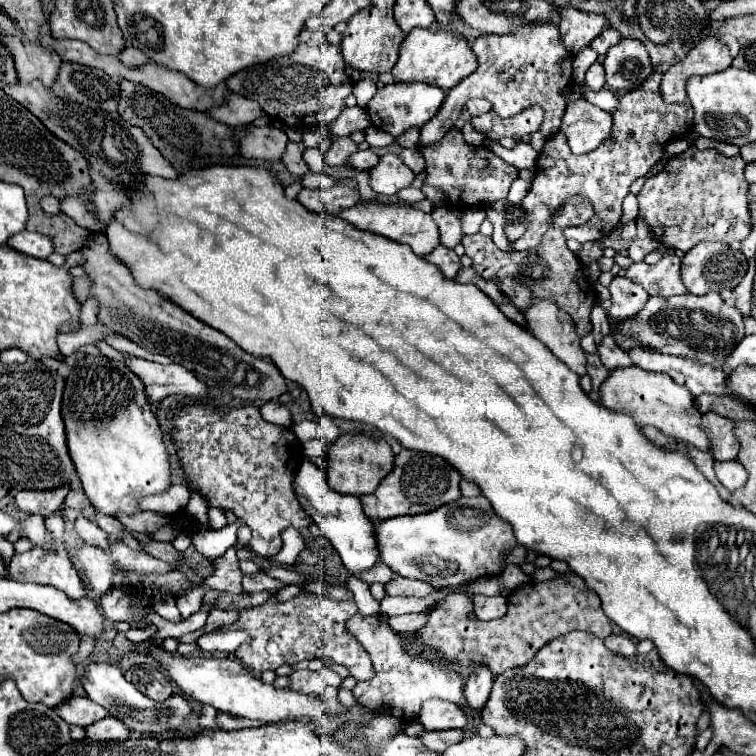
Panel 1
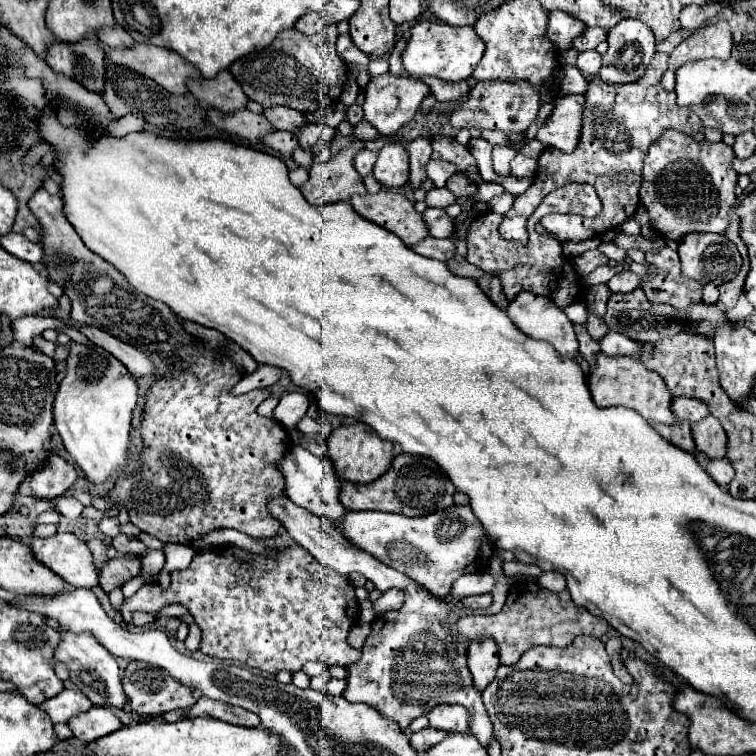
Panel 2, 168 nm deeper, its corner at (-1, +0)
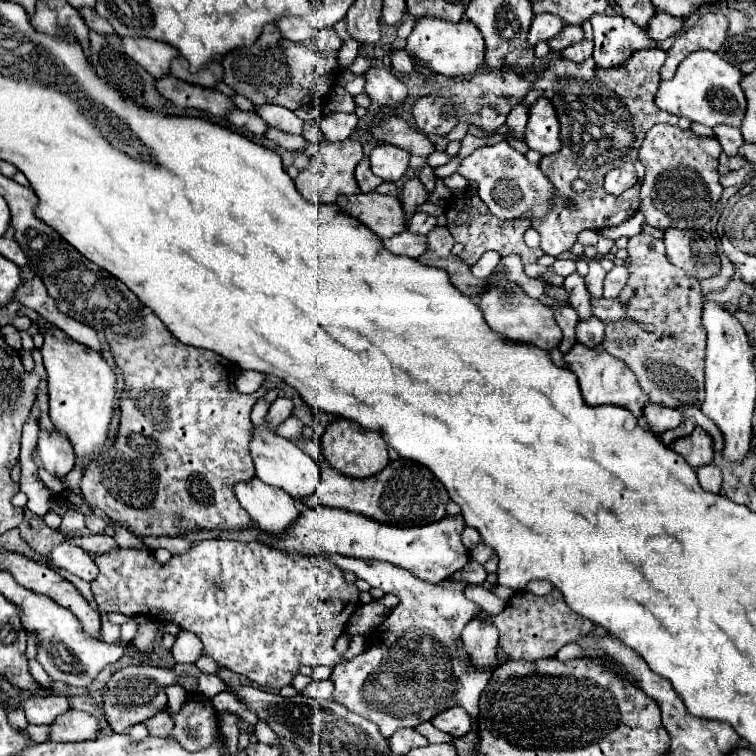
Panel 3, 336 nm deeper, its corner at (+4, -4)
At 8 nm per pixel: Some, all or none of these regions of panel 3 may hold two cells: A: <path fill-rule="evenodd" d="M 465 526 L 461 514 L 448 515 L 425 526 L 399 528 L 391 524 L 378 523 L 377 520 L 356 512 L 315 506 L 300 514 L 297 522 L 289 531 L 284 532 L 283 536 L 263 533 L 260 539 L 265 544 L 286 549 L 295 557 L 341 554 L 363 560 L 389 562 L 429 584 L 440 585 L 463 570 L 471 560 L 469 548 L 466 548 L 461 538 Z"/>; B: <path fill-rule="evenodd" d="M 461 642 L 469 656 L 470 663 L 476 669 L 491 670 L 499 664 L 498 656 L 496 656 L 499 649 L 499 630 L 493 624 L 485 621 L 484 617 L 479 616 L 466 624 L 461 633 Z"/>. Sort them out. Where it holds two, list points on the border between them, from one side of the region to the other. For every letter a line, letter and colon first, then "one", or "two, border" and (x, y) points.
A: one
B: one

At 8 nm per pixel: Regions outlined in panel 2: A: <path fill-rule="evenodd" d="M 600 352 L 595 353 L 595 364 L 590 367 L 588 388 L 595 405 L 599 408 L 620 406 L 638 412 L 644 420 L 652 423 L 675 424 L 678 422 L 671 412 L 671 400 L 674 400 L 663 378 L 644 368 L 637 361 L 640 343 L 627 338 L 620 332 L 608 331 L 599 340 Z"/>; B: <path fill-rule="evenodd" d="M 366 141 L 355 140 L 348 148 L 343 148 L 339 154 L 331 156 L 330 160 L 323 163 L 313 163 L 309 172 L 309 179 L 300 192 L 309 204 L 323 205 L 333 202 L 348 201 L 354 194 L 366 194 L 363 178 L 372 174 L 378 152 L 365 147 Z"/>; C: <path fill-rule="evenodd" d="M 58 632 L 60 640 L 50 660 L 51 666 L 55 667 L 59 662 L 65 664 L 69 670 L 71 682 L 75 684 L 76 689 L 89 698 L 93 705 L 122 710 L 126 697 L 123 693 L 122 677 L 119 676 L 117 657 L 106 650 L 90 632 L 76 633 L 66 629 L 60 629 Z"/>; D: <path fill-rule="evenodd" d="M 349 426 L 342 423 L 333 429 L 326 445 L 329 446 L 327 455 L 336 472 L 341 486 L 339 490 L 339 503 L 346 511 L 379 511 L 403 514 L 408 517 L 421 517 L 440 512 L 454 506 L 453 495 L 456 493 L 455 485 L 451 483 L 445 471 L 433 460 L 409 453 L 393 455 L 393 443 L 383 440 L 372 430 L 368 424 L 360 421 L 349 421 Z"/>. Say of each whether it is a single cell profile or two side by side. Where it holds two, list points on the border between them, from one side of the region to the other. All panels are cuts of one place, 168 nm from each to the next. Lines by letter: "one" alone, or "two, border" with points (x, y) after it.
A: two, border (600, 352), (607, 355), (628, 355), (636, 360)
B: two, border (365, 148), (353, 158), (355, 170), (362, 178)
C: one
D: two, border (394, 456), (388, 468), (372, 481), (366, 483), (356, 483), (348, 480), (340, 481)

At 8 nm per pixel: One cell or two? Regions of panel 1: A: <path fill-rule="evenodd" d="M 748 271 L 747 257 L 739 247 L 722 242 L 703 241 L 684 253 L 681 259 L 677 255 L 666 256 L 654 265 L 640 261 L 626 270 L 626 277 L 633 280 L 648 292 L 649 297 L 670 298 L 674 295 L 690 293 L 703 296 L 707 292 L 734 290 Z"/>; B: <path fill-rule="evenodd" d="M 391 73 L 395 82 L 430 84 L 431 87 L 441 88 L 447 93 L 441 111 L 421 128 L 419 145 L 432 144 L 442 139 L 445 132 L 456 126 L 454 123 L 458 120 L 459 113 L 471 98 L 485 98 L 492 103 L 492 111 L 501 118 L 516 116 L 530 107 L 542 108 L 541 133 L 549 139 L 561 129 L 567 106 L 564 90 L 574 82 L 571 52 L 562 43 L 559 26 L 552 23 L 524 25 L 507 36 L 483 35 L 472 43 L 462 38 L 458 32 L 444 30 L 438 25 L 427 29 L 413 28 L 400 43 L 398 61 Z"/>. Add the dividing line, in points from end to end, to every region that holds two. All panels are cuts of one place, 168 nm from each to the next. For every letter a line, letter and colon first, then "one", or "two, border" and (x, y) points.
A: two, border (681, 259), (680, 278), (687, 292)
B: two, border (472, 43), (470, 46), (477, 61), (475, 68), (446, 92)

